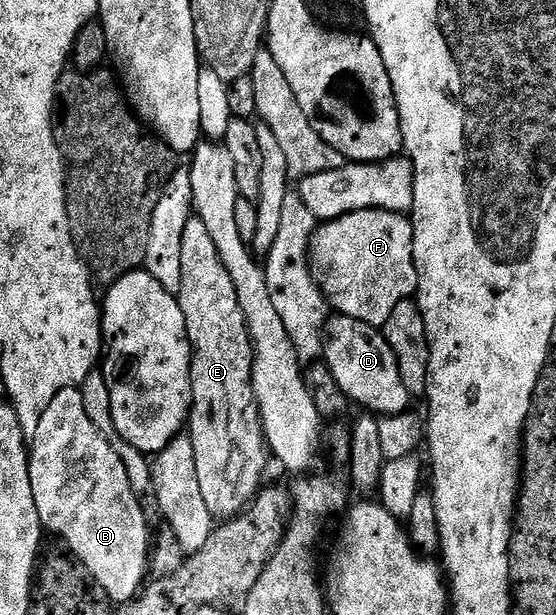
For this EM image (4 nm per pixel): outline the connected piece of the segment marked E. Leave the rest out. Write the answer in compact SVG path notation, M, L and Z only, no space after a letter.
M195 217L188 220L186 233L182 233L182 285L178 292L182 317L186 317L186 333L192 346L192 411L188 414L186 424L186 438L194 445L194 466L198 472L198 486L202 492L202 498L206 500L206 509L210 509L213 520L227 521L236 518L249 506L256 498L262 487L260 478L264 475L264 470L270 464L270 452L268 442L264 440L264 426L260 420L260 410L258 401L254 393L252 384L252 338L246 325L246 317L242 313L242 305L238 305L238 293L234 289L234 281L230 281L230 273L226 273L226 265L222 265L222 257L218 257L218 249L214 246L214 240L206 230L206 225Z

